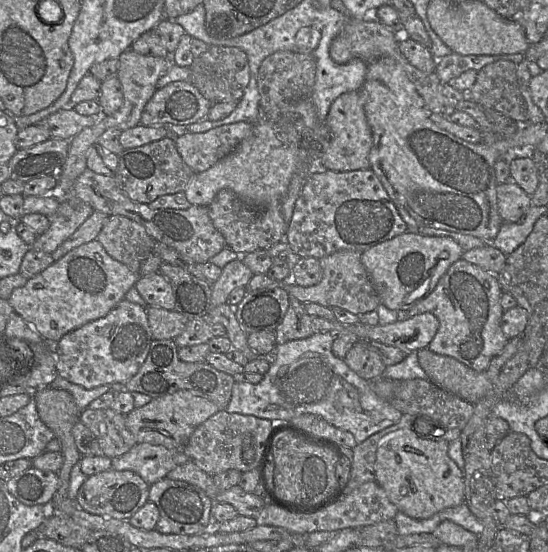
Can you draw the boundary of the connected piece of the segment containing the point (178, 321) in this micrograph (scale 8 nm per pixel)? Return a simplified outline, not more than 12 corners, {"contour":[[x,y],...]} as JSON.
{"contour":[[147,306],[155,340],[174,339],[189,321],[176,311]]}

